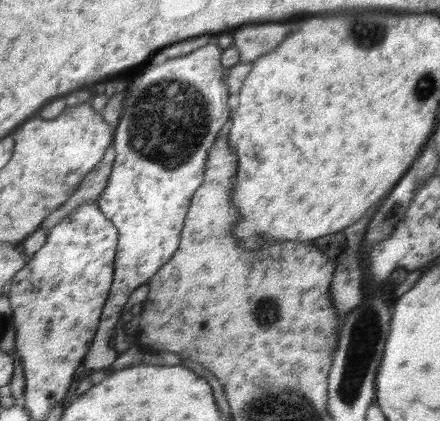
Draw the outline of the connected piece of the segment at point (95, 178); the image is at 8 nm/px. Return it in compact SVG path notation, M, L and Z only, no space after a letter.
M113 145L108 146L100 162L88 172L80 181L78 190L68 198L64 204L61 204L56 210L53 210L41 223L37 230L46 230L56 226L64 217L72 213L82 203L96 201L100 194L106 190L107 180L115 161L115 148Z

